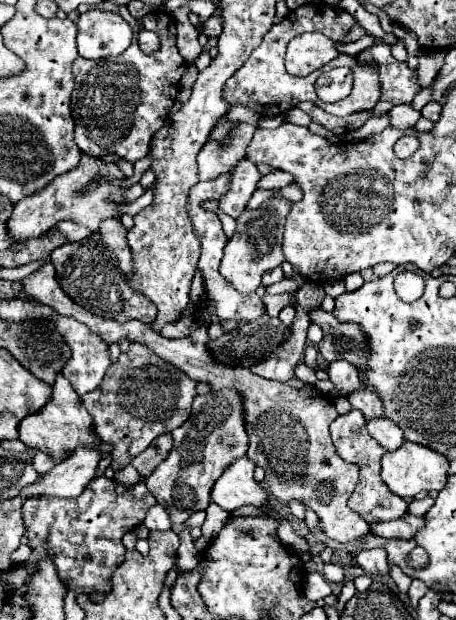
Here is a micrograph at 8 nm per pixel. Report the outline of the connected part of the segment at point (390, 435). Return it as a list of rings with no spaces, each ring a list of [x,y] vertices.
[[[378,417],[378,419],[370,419],[370,423],[366,423],[368,433],[388,451],[398,449],[404,443],[402,437],[402,429],[388,417]]]

